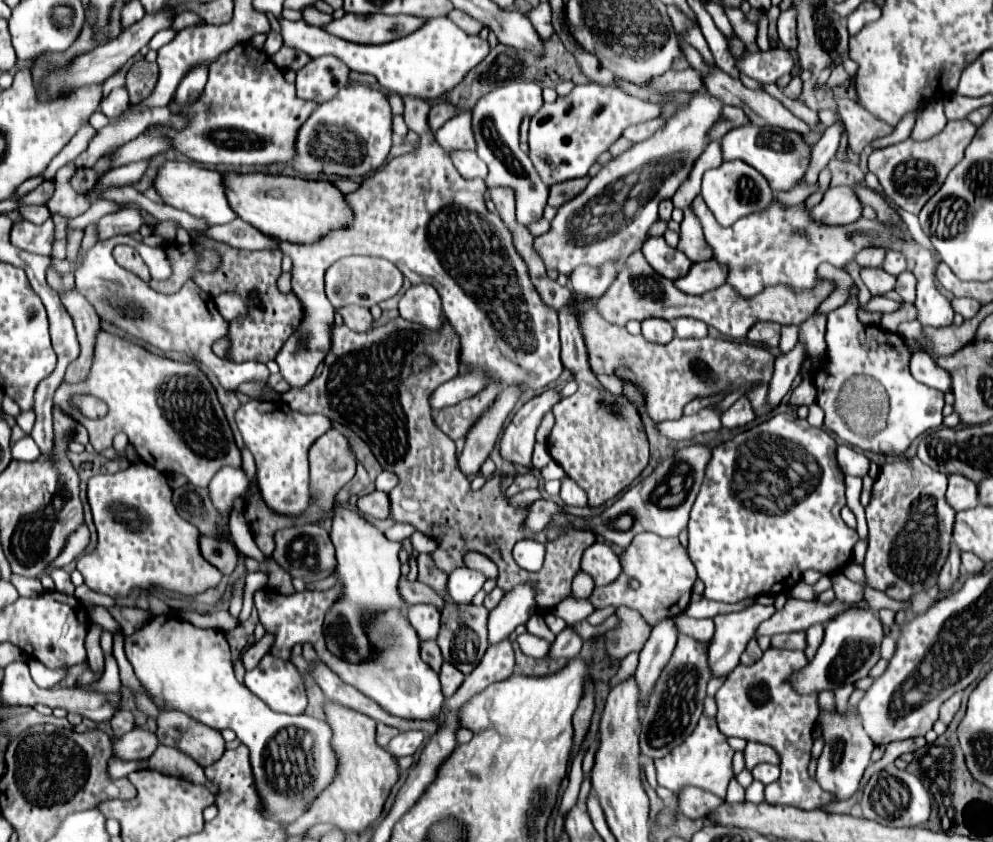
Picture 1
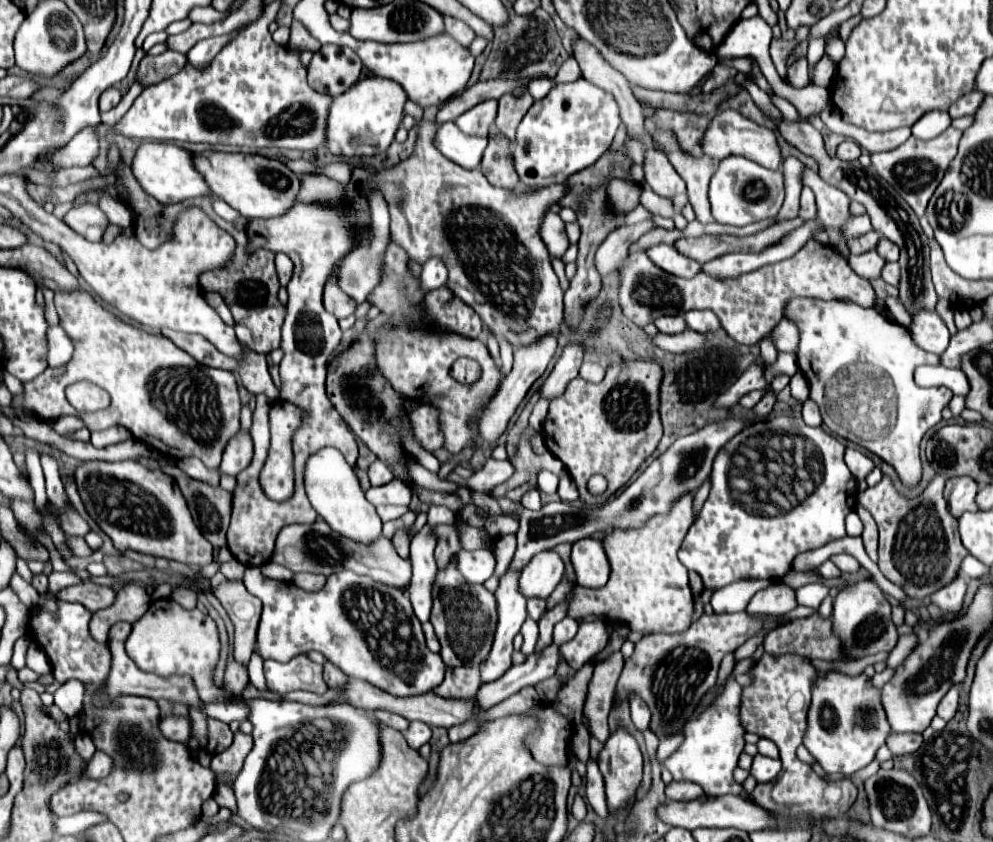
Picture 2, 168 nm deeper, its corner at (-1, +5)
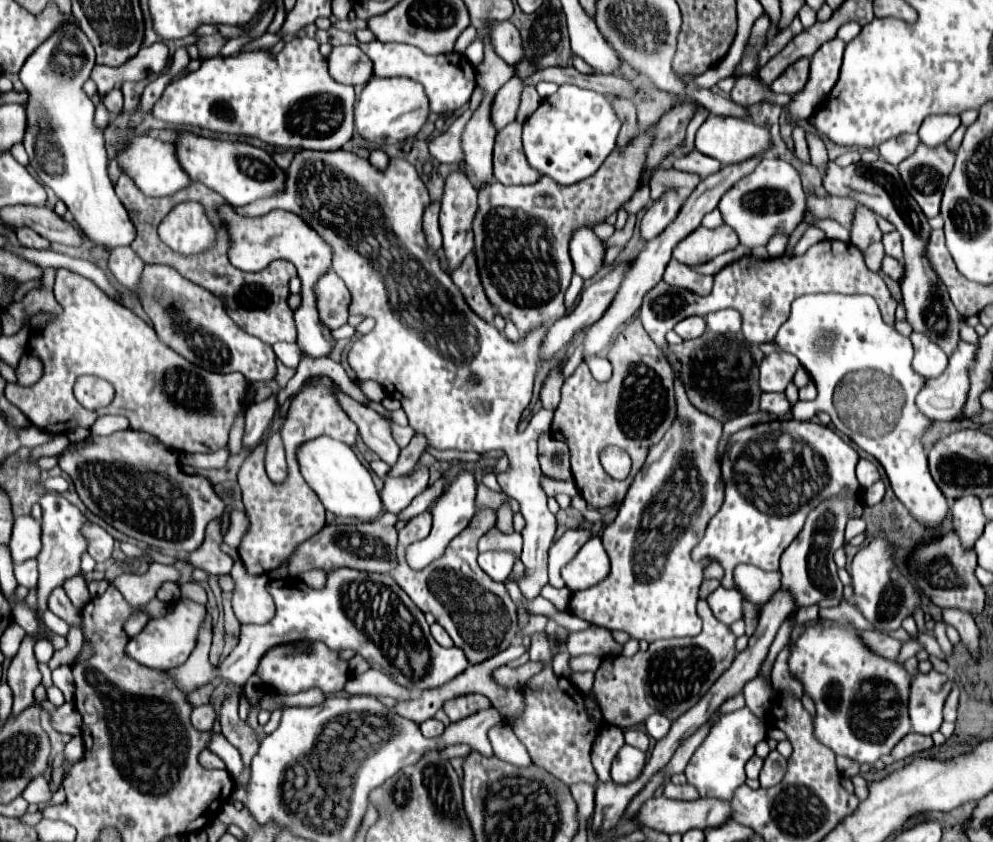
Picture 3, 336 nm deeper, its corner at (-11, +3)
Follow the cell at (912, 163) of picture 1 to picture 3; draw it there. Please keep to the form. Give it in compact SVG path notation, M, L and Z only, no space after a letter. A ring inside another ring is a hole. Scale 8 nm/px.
M920 143L918 149L898 165L900 177L902 177L908 193L916 199L916 203L920 205L920 209L924 211L926 217L936 217L940 213L942 191L946 187L946 181L948 181L952 167L954 167L954 159L956 159L956 153L952 149L948 149L948 145L928 147L924 143Z

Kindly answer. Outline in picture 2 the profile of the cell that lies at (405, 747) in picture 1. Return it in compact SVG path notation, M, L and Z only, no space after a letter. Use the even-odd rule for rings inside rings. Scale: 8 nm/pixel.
M412 721L404 737L406 737L406 741L408 741L408 745L410 745L410 747L420 749L424 743L428 743L428 741L430 741L432 731L430 731L430 727L428 727L426 723L422 723L422 721Z

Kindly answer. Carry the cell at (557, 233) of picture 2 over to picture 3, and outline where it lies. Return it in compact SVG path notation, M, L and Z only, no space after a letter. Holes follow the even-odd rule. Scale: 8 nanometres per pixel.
M578 227L570 239L570 259L574 263L574 271L582 275L582 279L590 279L602 269L602 257L604 247L600 239L588 227Z

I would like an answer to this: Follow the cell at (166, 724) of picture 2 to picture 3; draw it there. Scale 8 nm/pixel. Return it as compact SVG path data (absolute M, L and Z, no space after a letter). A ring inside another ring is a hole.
M202 705L202 707L196 707L190 715L190 723L196 731L210 731L212 725L214 725L214 709L210 705Z

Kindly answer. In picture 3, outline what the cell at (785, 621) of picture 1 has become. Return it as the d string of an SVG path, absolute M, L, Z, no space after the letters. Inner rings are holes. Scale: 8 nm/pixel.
M700 599L698 605L700 617L704 617L704 629L698 637L660 639L646 653L636 653L630 659L622 655L602 659L594 679L594 695L598 697L606 723L628 729L656 711L674 721L692 709L730 667L736 657L736 635L712 615L706 601Z

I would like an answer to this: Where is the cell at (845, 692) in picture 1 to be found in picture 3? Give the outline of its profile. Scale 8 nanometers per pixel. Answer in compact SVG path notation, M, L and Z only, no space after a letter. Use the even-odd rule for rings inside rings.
M908 641L901 647L900 653L897 658L898 663L904 663L907 659L916 656L923 647L915 641Z

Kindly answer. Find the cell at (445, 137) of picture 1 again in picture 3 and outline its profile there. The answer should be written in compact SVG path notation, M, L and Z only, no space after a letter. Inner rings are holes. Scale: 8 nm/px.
M512 77L496 93L496 97L492 101L492 109L490 109L490 119L492 119L492 125L494 125L496 131L504 129L506 125L510 125L516 119L516 111L518 111L522 89L524 87L520 87L520 79Z

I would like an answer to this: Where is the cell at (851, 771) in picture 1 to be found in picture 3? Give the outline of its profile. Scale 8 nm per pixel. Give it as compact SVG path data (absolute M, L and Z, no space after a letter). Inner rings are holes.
M828 623L808 627L808 631L796 641L792 649L790 667L802 681L804 691L810 693L816 703L816 739L822 739L822 745L832 749L836 755L844 755L860 765L874 765L882 755L888 755L906 733L910 733L908 687L912 677L902 665L872 655L860 643L858 631L852 625Z

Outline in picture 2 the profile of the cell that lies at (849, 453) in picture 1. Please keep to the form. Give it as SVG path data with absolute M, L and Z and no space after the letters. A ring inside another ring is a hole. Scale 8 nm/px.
M846 449L846 465L856 479L866 479L866 475L874 469L872 459L856 449Z

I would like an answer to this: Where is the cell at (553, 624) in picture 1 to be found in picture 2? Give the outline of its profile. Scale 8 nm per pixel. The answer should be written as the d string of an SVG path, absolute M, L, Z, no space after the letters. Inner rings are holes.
M564 617L560 623L556 623L554 627L554 643L560 647L564 643L568 643L570 639L574 639L578 631L578 623L576 619L570 619L570 617Z

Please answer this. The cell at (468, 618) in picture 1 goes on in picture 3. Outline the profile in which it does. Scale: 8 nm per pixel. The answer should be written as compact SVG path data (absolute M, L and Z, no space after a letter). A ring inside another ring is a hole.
M424 511L422 515L410 519L398 531L398 567L396 571L390 571L394 581L408 593L408 597L420 609L430 609L430 613L448 631L454 645L464 651L468 663L472 665L502 653L516 635L516 605L508 597L504 585L488 579L488 575L484 575L484 571L476 563L476 543L490 527L494 527L494 523L496 515L492 511L480 511L472 519L472 523L462 531L462 535L452 539L446 553L436 563L430 563L428 567L414 571L406 563L406 547L412 541L424 539L430 533L432 515L430 511Z

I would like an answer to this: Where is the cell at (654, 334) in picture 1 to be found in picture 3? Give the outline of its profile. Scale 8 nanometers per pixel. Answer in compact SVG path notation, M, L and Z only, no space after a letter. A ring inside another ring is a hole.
M688 317L688 319L682 319L674 331L682 337L682 339L696 339L700 337L704 331L706 331L706 323L702 317Z

